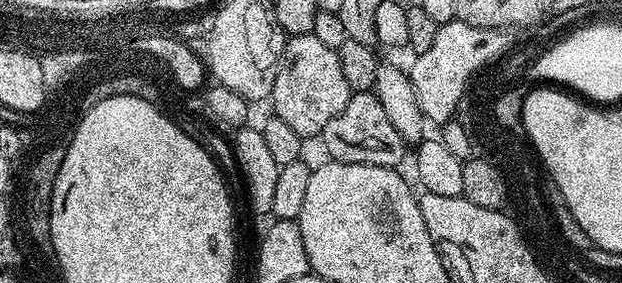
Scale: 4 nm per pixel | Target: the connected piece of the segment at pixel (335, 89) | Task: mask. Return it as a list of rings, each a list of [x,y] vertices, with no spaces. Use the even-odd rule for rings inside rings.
[[[313,33],[295,34],[286,41],[271,95],[272,113],[276,118],[295,128],[302,139],[309,140],[312,134],[313,137],[320,135],[321,130],[327,128],[327,120],[339,116],[339,112],[347,108],[350,93],[336,50],[315,40]]]

